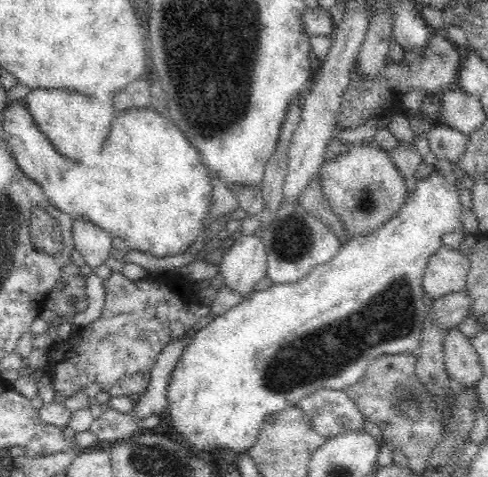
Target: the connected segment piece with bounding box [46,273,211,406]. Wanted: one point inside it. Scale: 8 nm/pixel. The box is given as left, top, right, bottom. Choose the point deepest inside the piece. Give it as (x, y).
(140, 319)

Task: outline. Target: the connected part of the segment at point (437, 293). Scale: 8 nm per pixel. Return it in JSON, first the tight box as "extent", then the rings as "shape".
{"extent":[423,244,471,300],"shape":[[[444,244],[430,257],[423,277],[424,294],[438,300],[466,290],[471,263],[459,249]]]}

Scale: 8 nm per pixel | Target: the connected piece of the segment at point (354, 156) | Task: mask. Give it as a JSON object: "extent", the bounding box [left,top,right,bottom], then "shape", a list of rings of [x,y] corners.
{"extent":[317,142,408,237],"shape":[[[372,142],[349,144],[345,154],[326,159],[317,176],[328,206],[342,221],[343,227],[352,237],[369,235],[371,232],[378,230],[383,224],[386,224],[402,208],[408,194],[404,182],[405,177],[395,167],[389,151],[374,146]]]}

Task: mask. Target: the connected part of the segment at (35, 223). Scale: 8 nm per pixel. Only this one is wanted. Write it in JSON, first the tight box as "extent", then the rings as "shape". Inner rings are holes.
{"extent":[29,207,66,255],"shape":[[[36,207],[32,211],[29,223],[30,238],[37,250],[48,255],[57,255],[66,247],[65,240],[59,238],[59,224],[46,211]]]}

